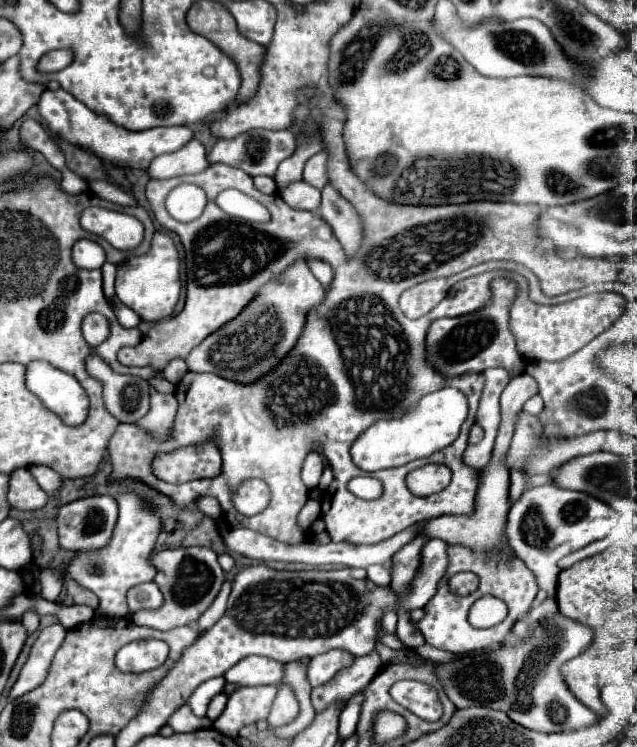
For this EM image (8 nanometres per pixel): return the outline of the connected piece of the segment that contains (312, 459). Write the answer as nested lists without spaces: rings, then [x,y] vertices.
[[[316,451],[316,453],[322,457],[322,461],[320,461],[318,455],[306,455],[306,459],[302,463],[302,481],[304,481],[304,485],[308,489],[316,489],[318,487],[318,479],[322,475],[322,463],[324,463],[324,467],[330,467],[326,455],[320,453],[320,451]]]

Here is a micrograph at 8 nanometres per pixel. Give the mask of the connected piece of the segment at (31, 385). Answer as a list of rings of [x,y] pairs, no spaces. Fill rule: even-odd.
[[[30,363],[26,371],[26,387],[66,425],[82,425],[86,421],[90,401],[72,375],[66,375],[48,363]]]

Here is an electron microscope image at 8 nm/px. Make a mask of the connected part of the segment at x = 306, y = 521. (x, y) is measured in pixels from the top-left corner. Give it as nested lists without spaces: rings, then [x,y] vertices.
[[[308,499],[308,503],[302,507],[302,511],[298,515],[298,525],[302,529],[308,529],[316,517],[320,517],[320,501],[318,499]]]

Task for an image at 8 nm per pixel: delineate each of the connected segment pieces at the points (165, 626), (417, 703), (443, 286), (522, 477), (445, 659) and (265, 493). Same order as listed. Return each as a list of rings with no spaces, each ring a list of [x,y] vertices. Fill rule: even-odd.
[[[200,545],[160,551],[152,557],[152,565],[156,567],[154,583],[162,591],[164,603],[160,609],[154,611],[136,611],[130,615],[130,619],[138,625],[146,625],[160,631],[170,631],[174,627],[182,627],[196,621],[216,599],[220,585],[224,581],[222,567],[216,563],[216,553]]]
[[[396,681],[390,691],[392,699],[408,711],[424,717],[426,721],[438,721],[442,717],[442,703],[434,687],[422,681]]]
[[[472,269],[462,271],[458,275],[450,275],[450,277],[442,277],[442,279],[430,279],[424,283],[418,283],[410,289],[406,289],[400,297],[400,309],[408,319],[418,319],[422,315],[426,315],[428,311],[432,311],[444,297],[448,287],[452,287],[456,281],[466,279],[472,275]]]
[[[512,469],[510,471],[510,489],[508,489],[508,495],[510,495],[510,503],[516,503],[522,493],[528,489],[528,483],[526,483],[528,475],[522,473],[520,469]]]
[[[422,643],[420,647],[414,649],[418,655],[422,655],[424,659],[430,659],[430,661],[436,661],[436,663],[450,663],[454,659],[458,659],[458,655],[454,653],[448,653],[448,651],[442,651],[442,649],[436,649],[436,647],[430,647],[428,643]]]
[[[248,479],[234,495],[234,503],[236,503],[236,509],[244,515],[262,513],[270,503],[270,489],[264,481]]]

